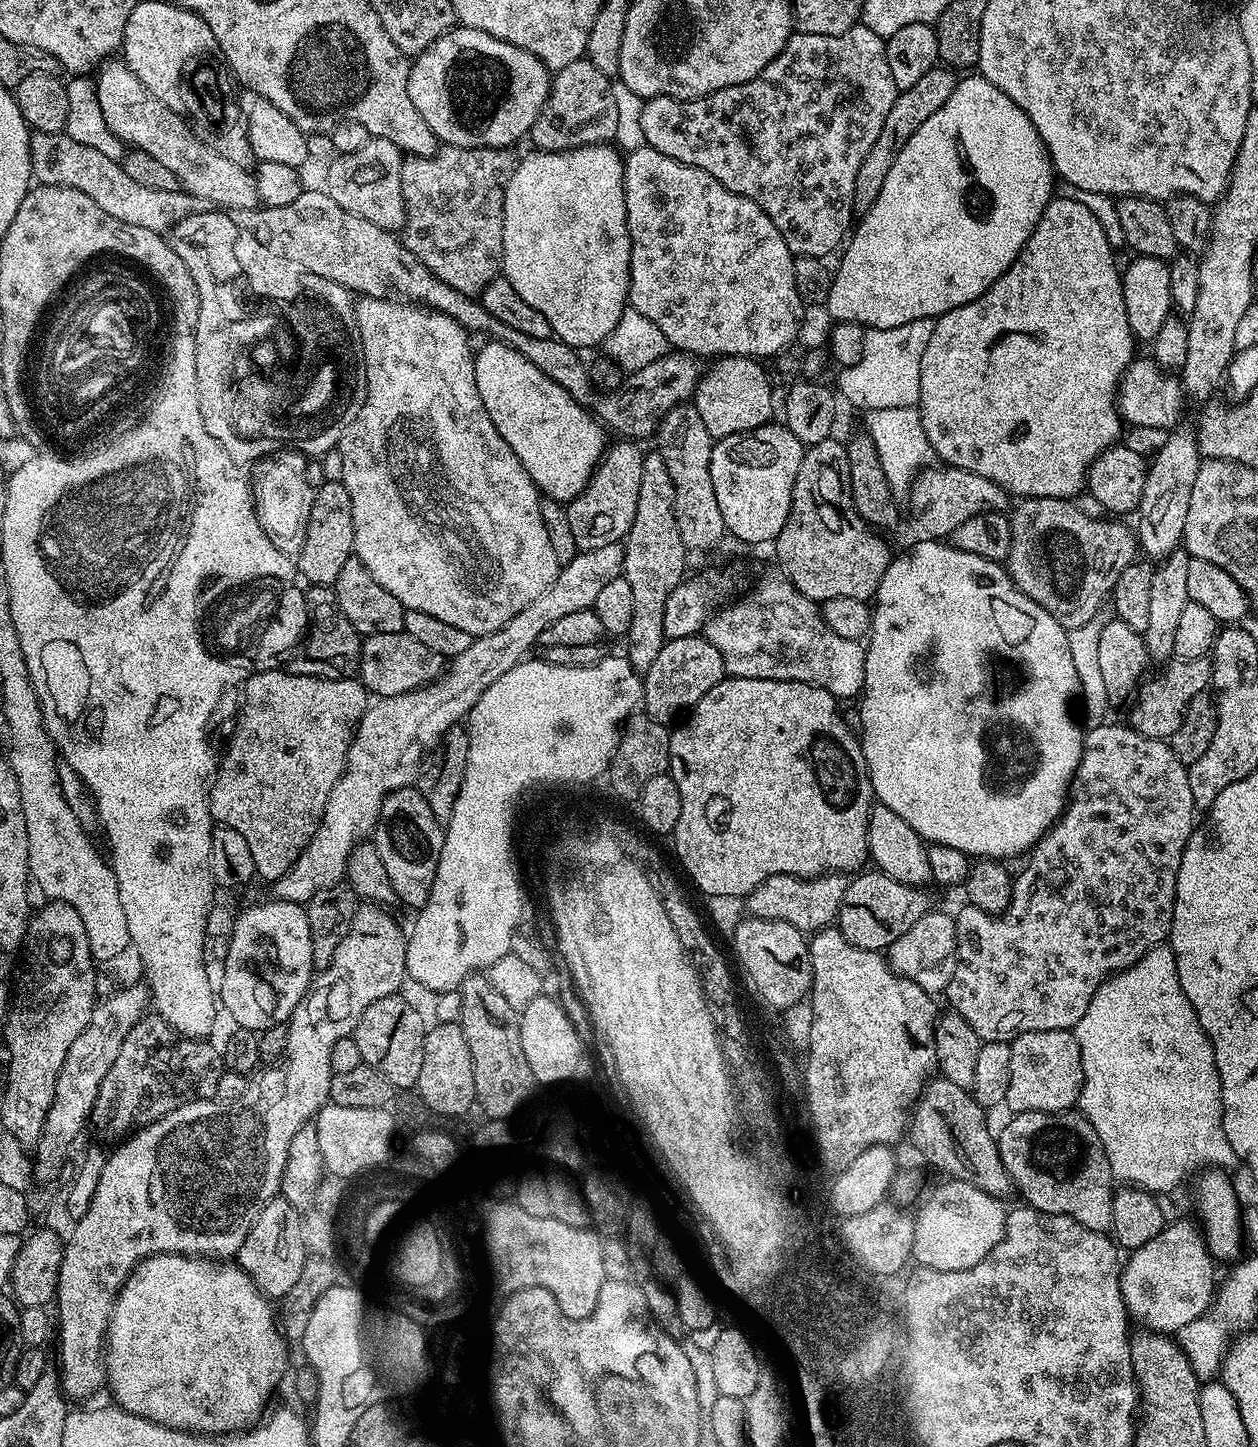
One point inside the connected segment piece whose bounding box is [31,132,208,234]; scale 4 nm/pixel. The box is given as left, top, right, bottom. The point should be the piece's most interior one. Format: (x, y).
(57, 160)

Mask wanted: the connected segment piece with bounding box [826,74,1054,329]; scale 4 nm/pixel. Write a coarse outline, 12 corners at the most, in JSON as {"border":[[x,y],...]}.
{"border":[[985,76],[902,146],[826,311],[865,329],[981,296],[1053,196]]}

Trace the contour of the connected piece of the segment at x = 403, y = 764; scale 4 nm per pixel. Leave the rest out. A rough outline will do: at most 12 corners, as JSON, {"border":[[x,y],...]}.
{"border":[[451,657],[369,703],[320,829],[275,899],[341,883],[384,799],[512,668]]}

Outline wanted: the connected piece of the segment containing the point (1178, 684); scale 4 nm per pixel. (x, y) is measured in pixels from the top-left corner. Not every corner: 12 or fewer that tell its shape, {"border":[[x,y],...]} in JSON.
{"border":[[1173,659],[1137,687],[1130,727],[1167,741],[1211,685],[1212,661]]}

